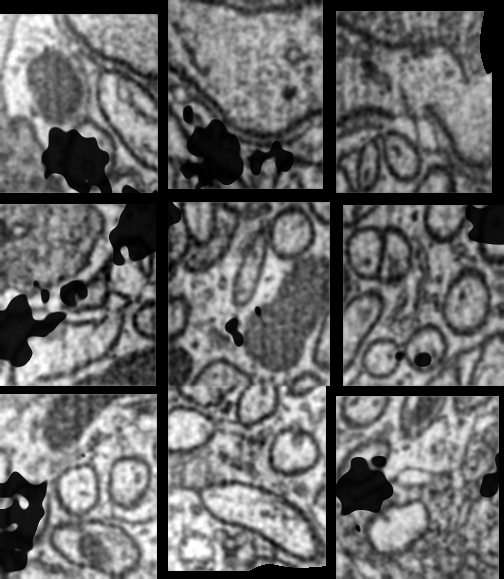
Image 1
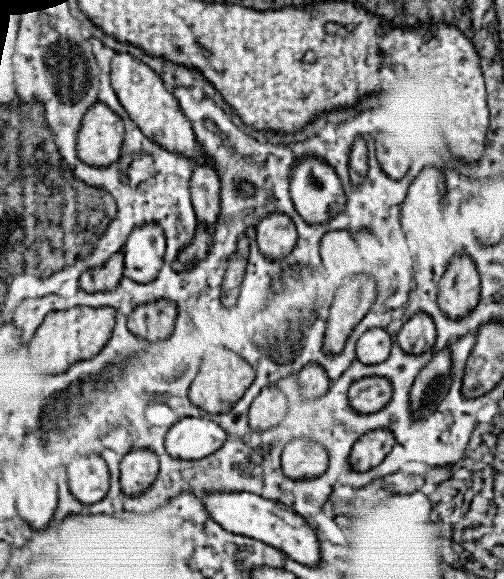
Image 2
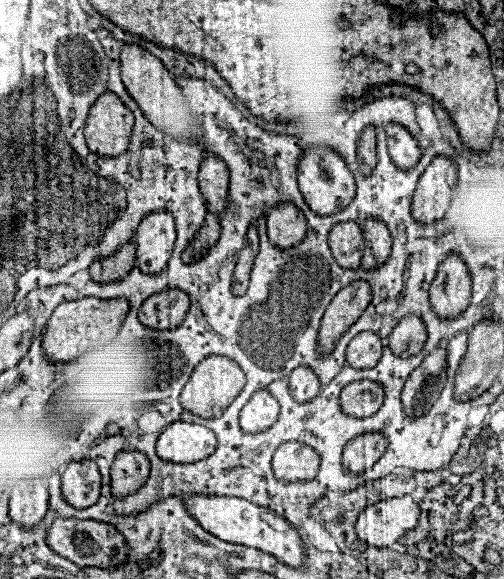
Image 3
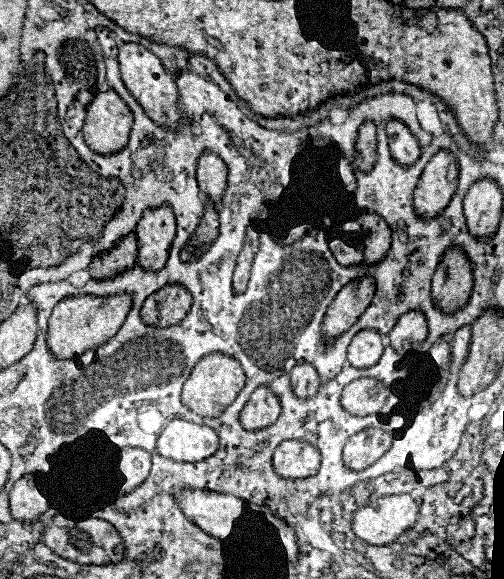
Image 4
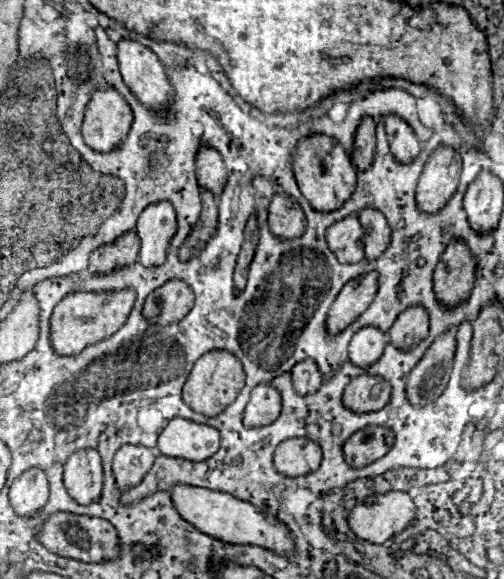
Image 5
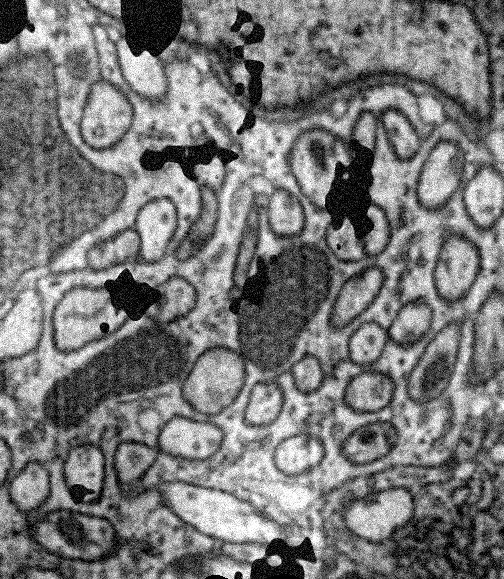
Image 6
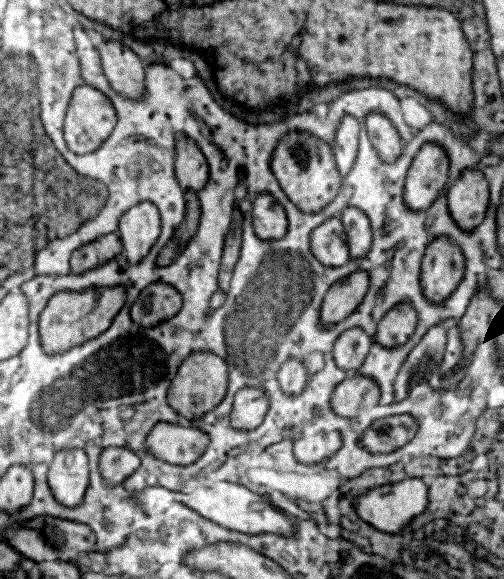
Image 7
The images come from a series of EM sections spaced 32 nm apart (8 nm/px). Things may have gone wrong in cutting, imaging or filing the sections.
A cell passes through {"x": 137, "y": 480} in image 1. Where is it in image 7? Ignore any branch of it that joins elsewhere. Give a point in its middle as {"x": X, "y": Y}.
{"x": 116, "y": 465}

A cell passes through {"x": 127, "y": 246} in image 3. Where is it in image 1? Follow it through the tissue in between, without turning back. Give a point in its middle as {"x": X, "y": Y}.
{"x": 92, "y": 295}

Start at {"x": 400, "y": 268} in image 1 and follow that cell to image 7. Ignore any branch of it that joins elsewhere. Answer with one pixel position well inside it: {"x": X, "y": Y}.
{"x": 356, "y": 223}

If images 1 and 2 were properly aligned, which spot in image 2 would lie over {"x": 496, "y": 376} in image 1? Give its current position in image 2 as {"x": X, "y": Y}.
{"x": 488, "y": 366}

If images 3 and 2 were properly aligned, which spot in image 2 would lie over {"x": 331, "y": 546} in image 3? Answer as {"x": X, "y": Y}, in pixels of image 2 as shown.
{"x": 341, "y": 540}

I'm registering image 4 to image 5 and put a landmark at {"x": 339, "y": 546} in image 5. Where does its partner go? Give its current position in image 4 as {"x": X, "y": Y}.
{"x": 339, "y": 546}

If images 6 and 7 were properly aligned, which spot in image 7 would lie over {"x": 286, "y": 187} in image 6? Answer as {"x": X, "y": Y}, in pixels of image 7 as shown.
{"x": 269, "y": 194}

